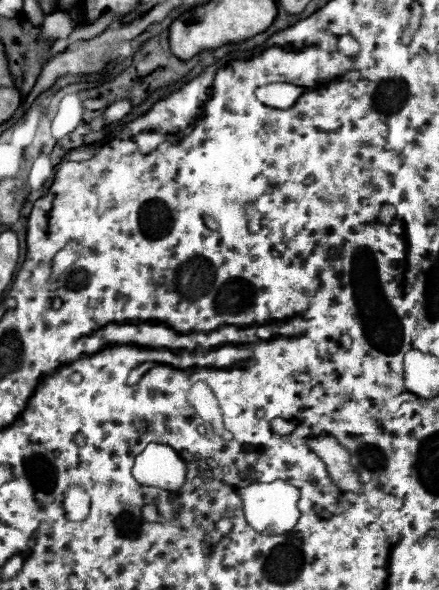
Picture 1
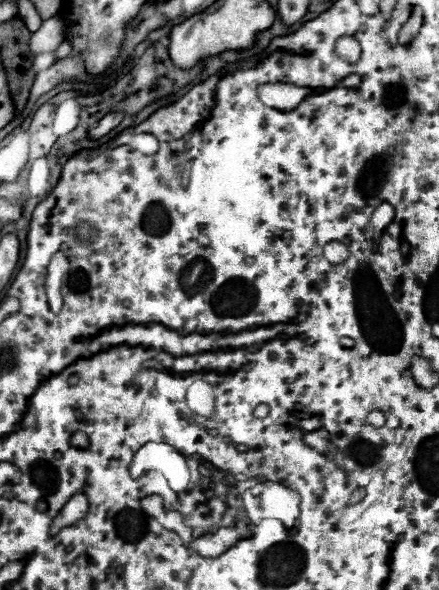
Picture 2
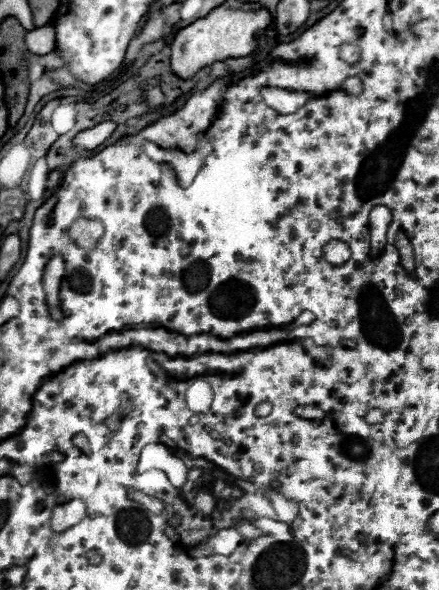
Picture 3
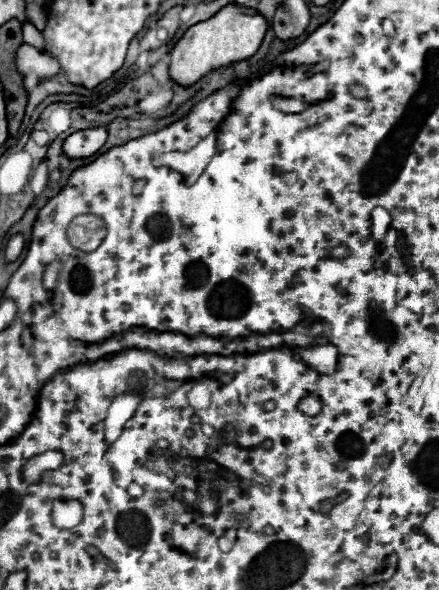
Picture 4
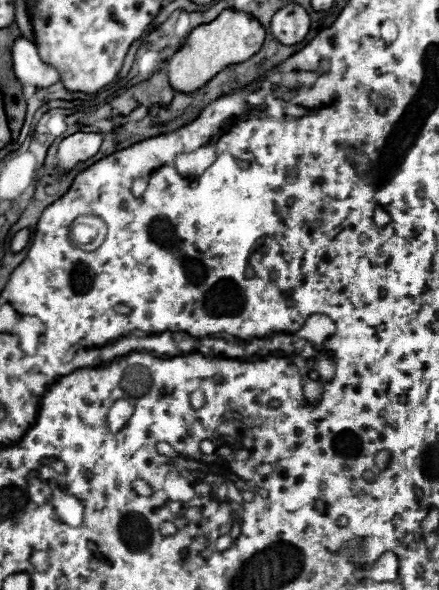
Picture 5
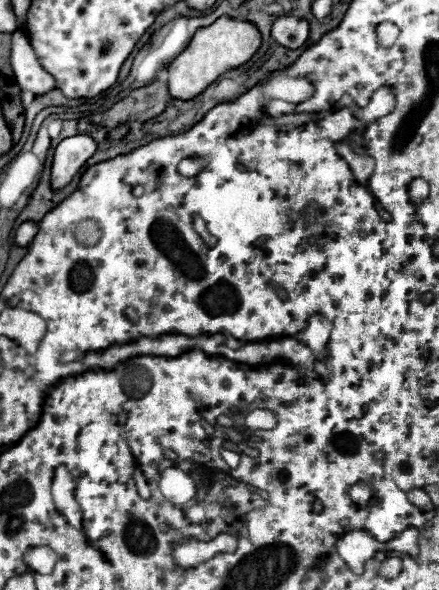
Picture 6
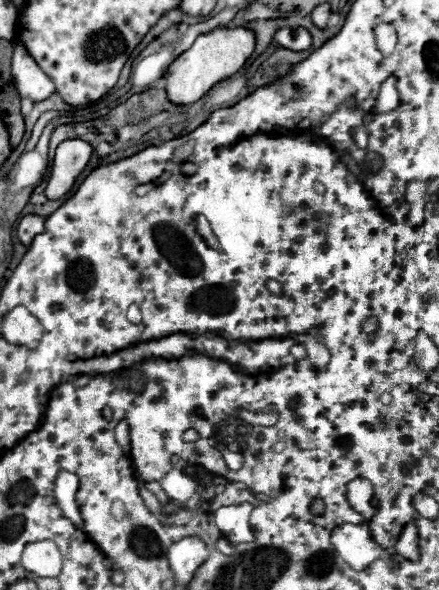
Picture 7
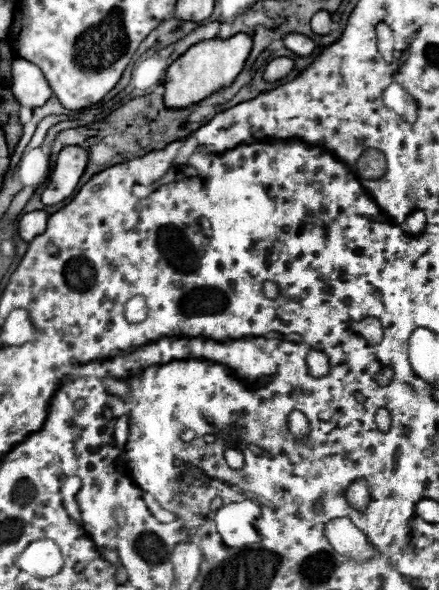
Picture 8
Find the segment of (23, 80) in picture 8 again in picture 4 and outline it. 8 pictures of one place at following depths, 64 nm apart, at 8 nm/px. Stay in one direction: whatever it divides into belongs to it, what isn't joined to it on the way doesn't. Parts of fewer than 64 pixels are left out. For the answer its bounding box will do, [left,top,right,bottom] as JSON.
[18,44,60,80]

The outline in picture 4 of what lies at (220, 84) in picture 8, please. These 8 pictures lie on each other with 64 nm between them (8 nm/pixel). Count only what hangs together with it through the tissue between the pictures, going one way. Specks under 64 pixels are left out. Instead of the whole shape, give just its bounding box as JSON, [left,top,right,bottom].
[170,4,268,86]

